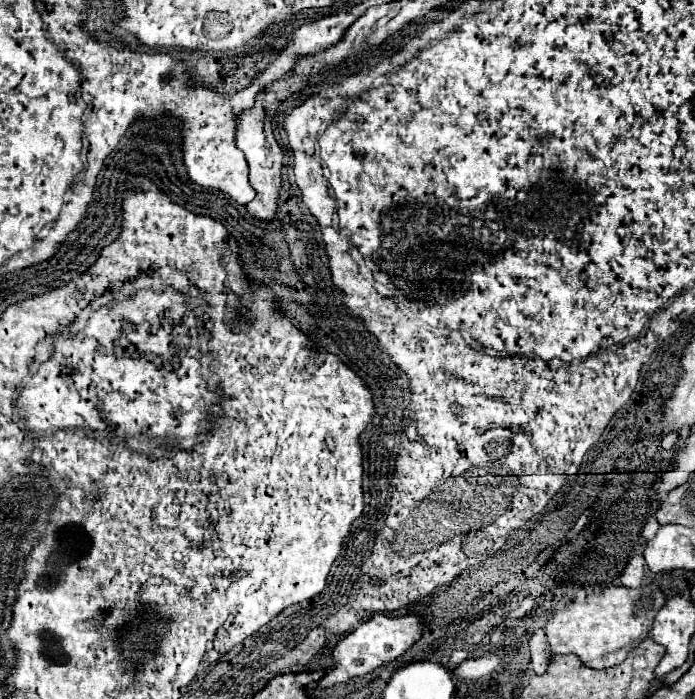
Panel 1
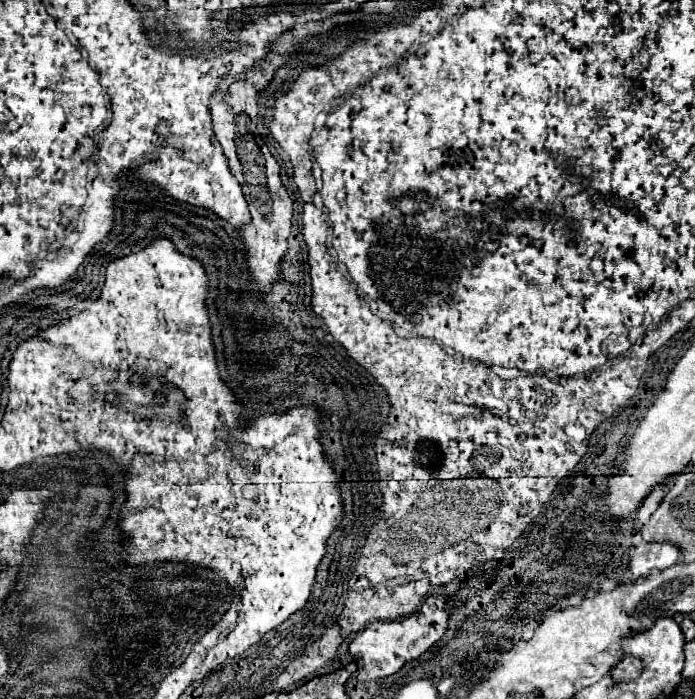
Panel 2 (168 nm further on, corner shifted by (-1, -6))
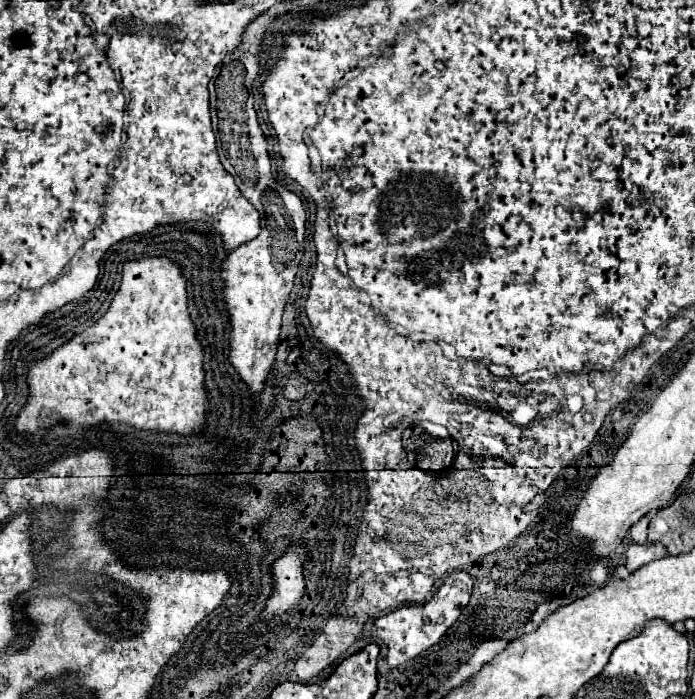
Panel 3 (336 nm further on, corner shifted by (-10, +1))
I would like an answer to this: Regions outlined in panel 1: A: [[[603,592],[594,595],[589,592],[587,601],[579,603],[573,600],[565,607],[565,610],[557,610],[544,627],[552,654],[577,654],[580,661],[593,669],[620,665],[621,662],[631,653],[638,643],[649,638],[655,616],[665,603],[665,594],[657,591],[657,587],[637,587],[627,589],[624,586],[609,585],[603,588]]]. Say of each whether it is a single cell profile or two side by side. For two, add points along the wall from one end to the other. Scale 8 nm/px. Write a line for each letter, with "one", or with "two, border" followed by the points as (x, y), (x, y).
A: one

